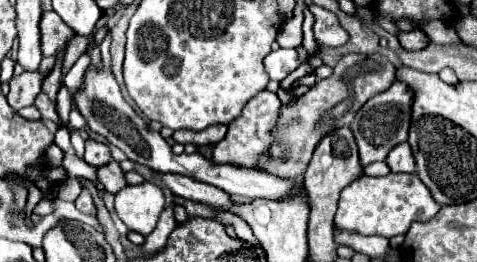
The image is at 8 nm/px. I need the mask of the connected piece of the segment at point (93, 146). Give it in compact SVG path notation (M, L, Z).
M87 138L87 142L85 142L85 156L83 158L85 158L87 164L97 168L97 166L103 166L103 164L111 162L111 152L109 152L109 148L105 144Z

